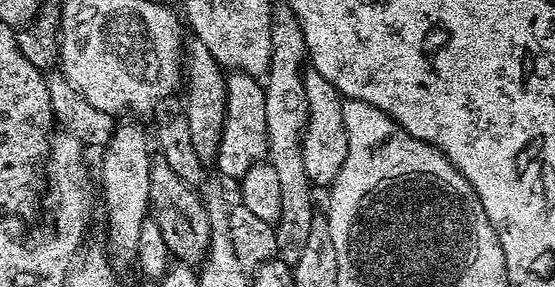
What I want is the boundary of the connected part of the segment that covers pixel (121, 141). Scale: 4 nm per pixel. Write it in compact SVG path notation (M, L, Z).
M126 118L123 122L115 123L114 132L110 136L110 141L104 145L106 152L102 156L102 188L106 191L106 216L110 219L110 248L113 259L118 259L120 263L126 264L135 259L138 255L138 247L136 246L136 238L140 238L140 226L144 226L144 222L148 219L148 209L150 207L150 199L148 198L148 174L152 163L152 155L150 156L150 148L152 152L152 144L148 139L148 132L141 128L139 121L134 118Z

